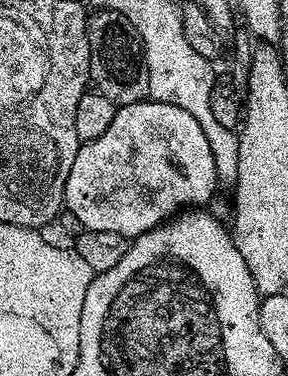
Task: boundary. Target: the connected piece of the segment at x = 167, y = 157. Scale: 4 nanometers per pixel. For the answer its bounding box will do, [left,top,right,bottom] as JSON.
[64,97,220,241]

